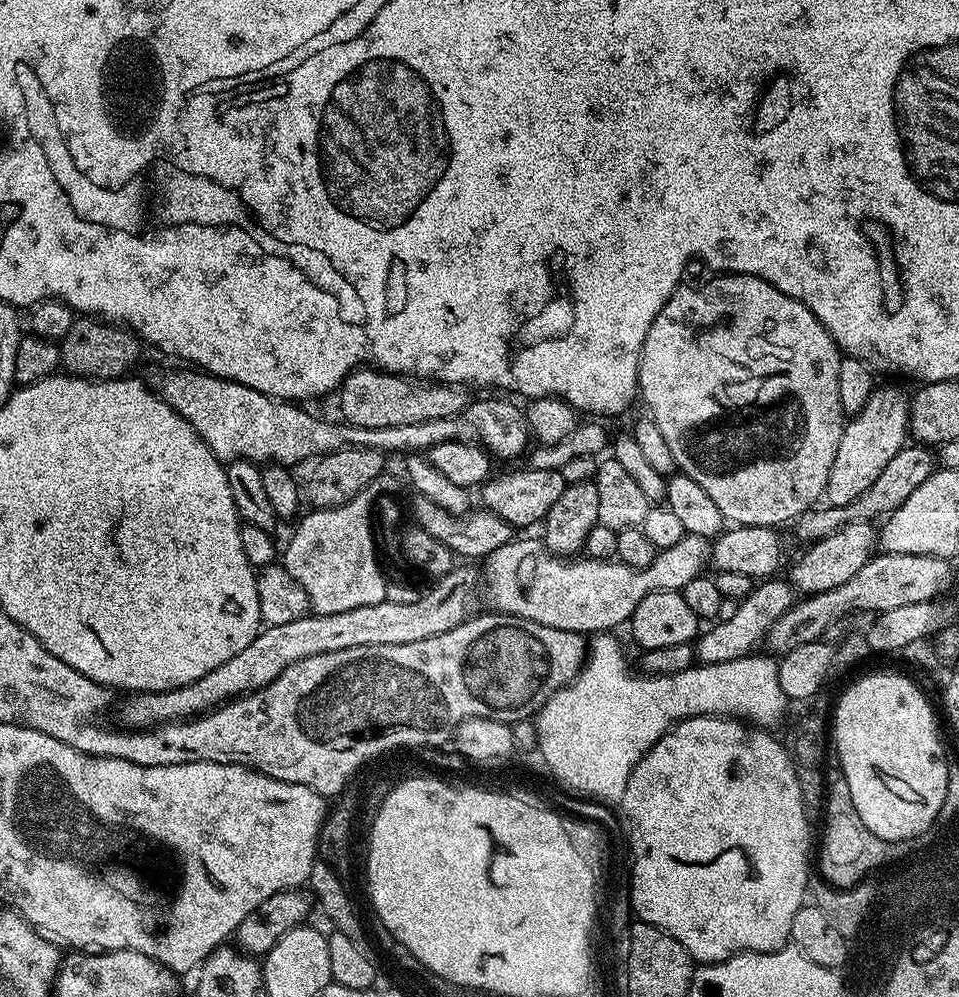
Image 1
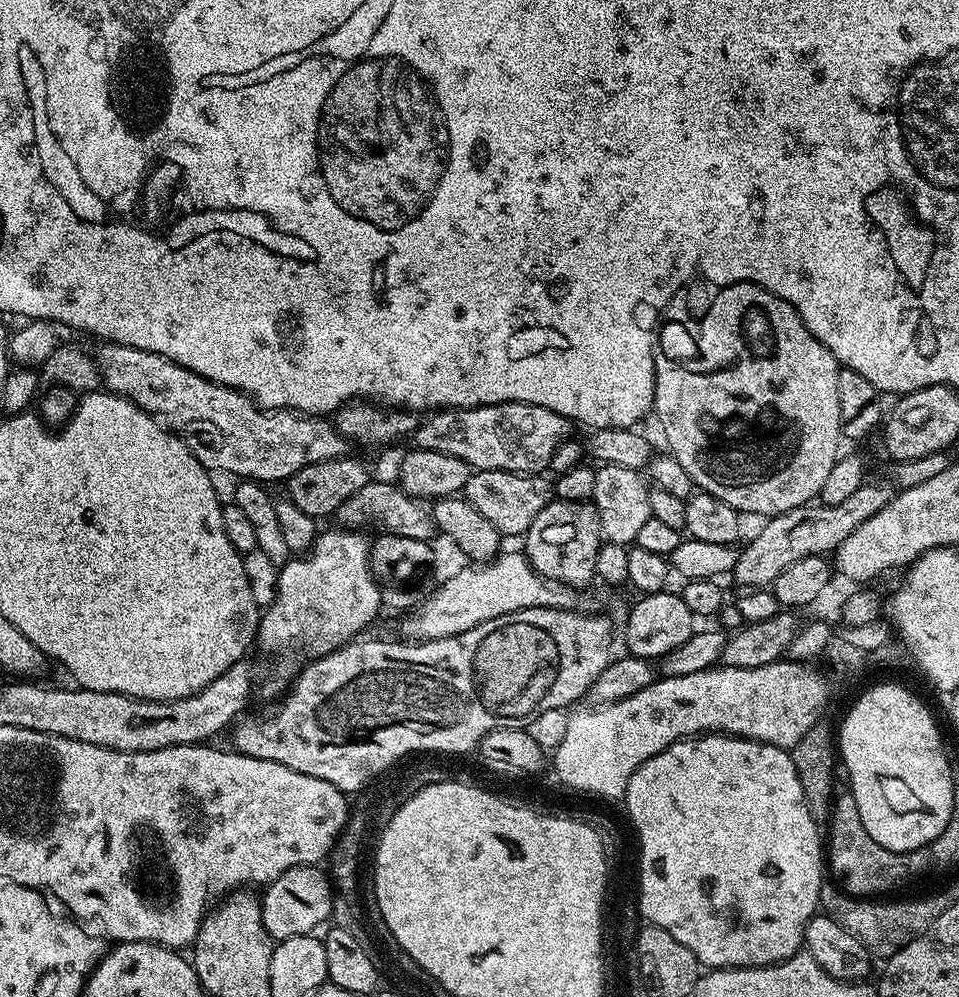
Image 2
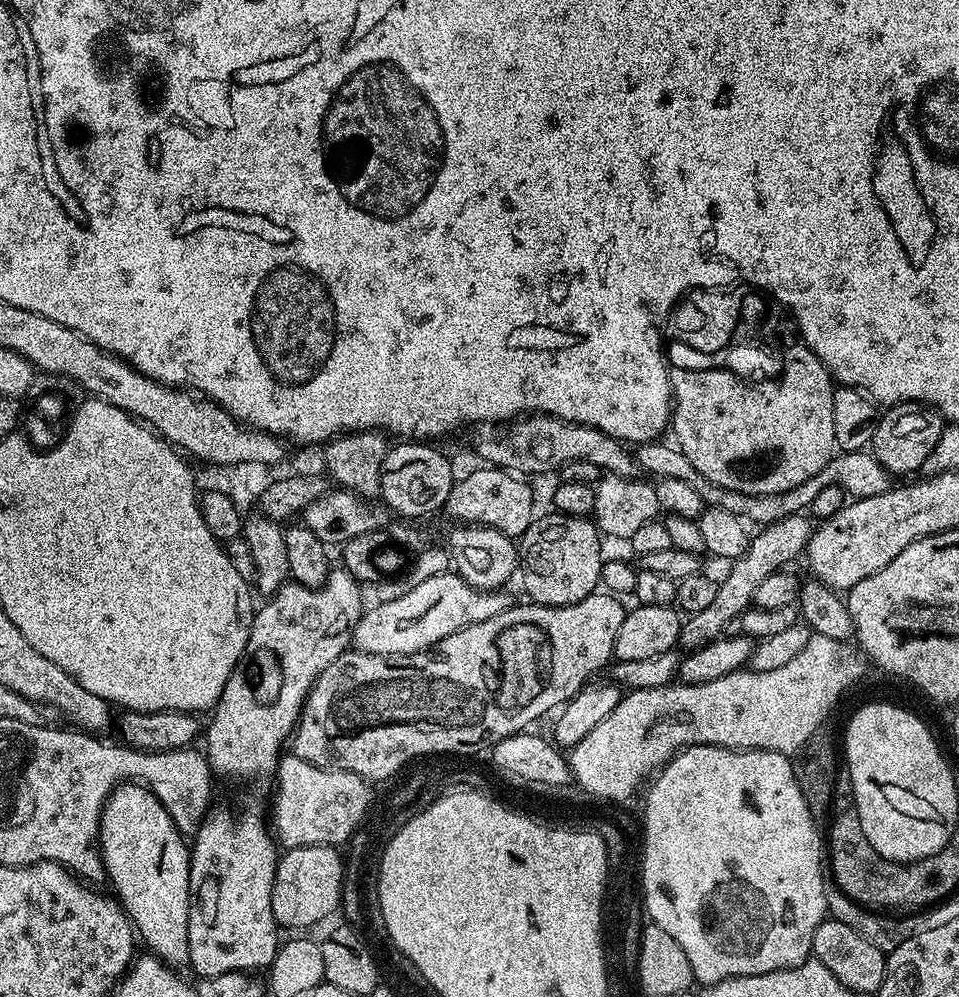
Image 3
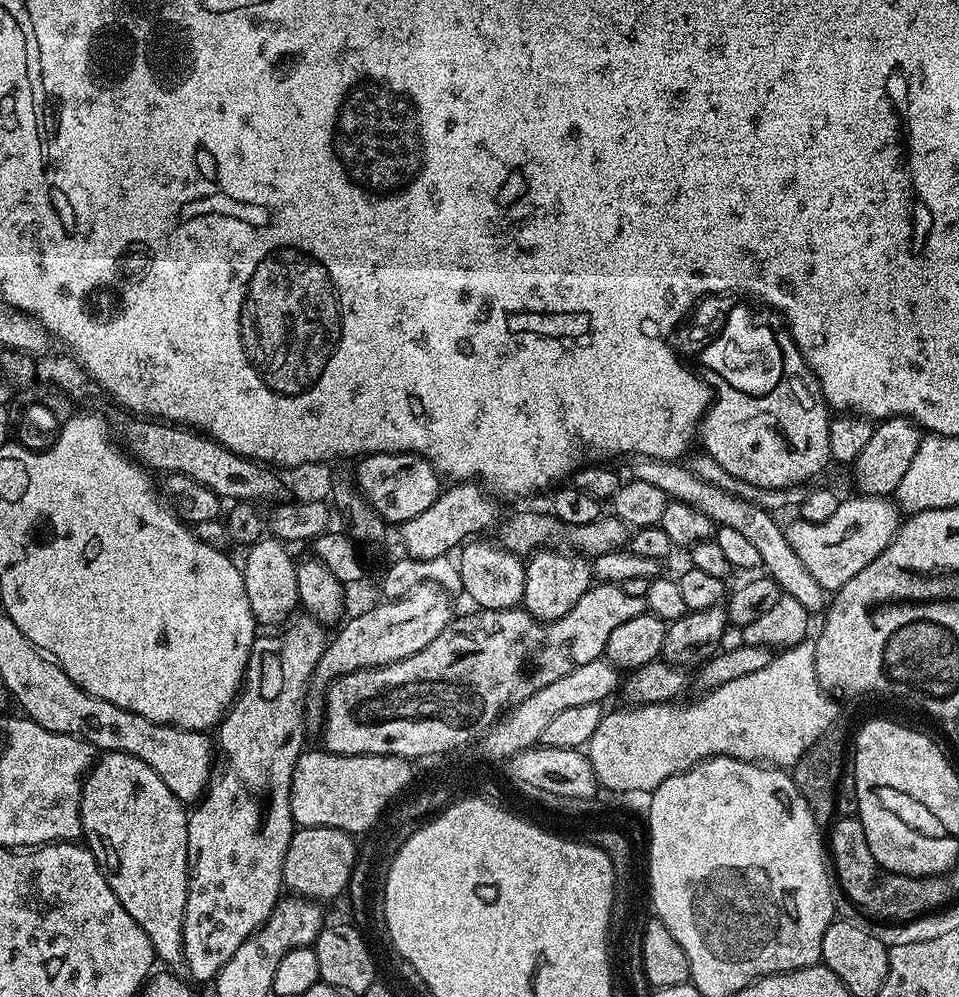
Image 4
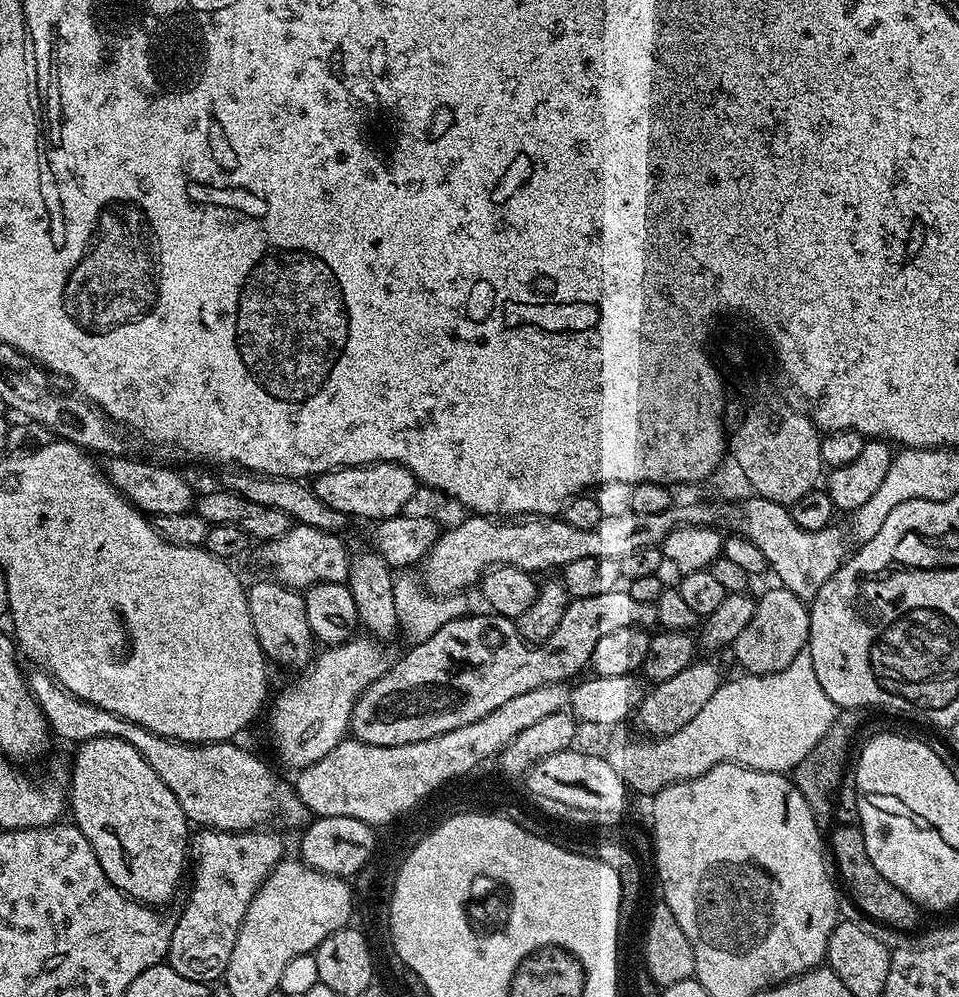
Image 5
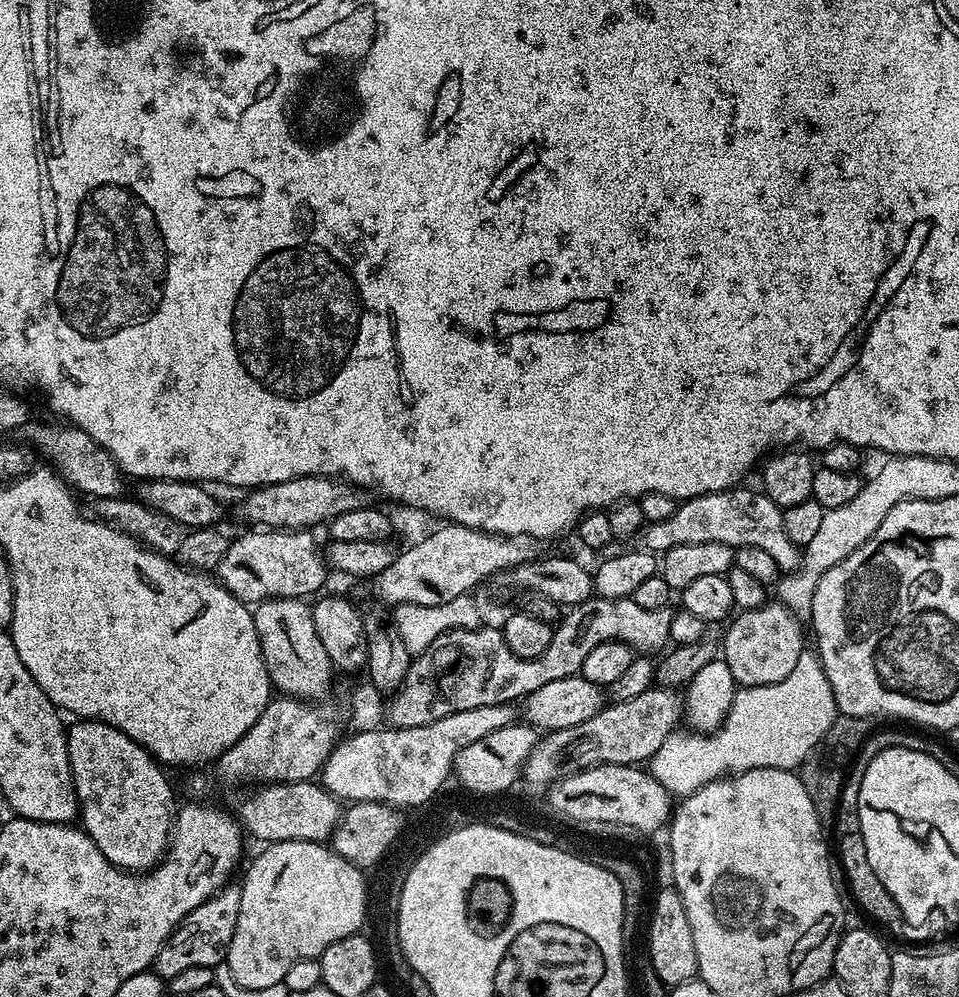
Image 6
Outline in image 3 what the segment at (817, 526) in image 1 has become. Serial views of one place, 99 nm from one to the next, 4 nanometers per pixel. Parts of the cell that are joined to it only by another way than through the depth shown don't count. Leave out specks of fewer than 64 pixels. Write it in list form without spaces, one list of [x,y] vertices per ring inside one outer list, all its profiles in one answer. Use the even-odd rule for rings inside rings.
[[[807,515],[791,516],[782,518],[778,522],[761,527],[760,532],[751,537],[746,554],[742,554],[738,559],[731,561],[732,573],[725,580],[719,581],[720,589],[714,602],[706,606],[706,610],[691,613],[681,623],[679,647],[684,650],[701,648],[712,640],[716,640],[723,635],[729,621],[740,618],[741,614],[753,607],[756,599],[758,585],[765,578],[770,578],[770,574],[781,571],[796,555],[803,553],[808,547],[808,539],[812,537],[814,524]]]

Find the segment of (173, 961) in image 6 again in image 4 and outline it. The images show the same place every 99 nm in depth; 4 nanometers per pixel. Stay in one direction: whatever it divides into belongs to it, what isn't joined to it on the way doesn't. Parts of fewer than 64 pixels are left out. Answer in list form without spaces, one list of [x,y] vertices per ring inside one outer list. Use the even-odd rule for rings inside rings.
[[[300,614],[279,629],[280,636],[257,635],[250,650],[240,695],[218,725],[218,752],[224,755],[224,761],[215,765],[204,795],[193,807],[197,808],[188,812],[190,867],[184,952],[193,981],[215,981],[217,972],[226,966],[226,962],[230,962],[230,958],[234,958],[234,950],[238,950],[246,938],[253,936],[267,922],[276,909],[276,903],[282,899],[286,850],[294,831],[290,806],[294,766],[306,748],[304,695],[308,692],[308,683],[313,683],[316,667],[330,639],[329,633],[324,633],[324,628],[325,625],[315,616]]]

